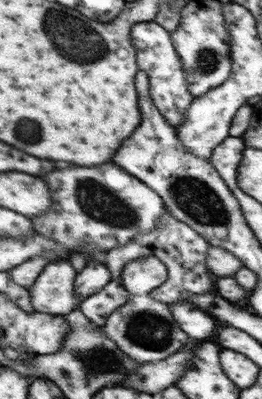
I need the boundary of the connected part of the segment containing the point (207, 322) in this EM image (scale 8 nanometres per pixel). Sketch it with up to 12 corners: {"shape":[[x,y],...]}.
{"shape":[[192,302],[168,303],[178,325],[194,339],[208,339],[218,323]]}

